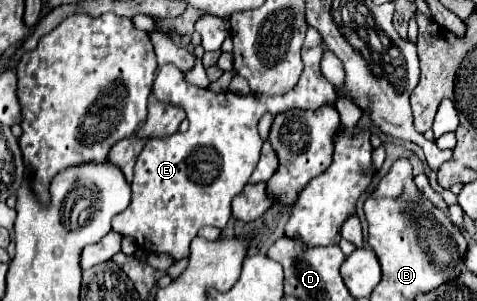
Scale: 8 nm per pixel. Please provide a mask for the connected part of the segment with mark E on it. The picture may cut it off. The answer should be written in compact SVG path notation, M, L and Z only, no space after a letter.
M313 27L307 29L301 57L303 57L303 65L305 65L301 79L299 79L297 87L291 89L291 93L281 95L281 97L269 97L263 93L261 95L255 95L255 93L237 95L231 91L215 93L211 89L197 89L193 85L185 83L183 73L175 65L171 65L171 63L161 65L157 71L155 83L153 83L153 95L167 105L181 107L187 113L189 129L187 129L187 133L175 133L175 135L167 137L167 141L149 141L143 147L141 155L137 157L137 163L135 163L135 177L131 183L131 189L133 189L131 203L125 211L121 211L113 217L113 231L131 237L135 241L137 249L141 249L143 253L167 253L169 257L179 261L179 259L189 257L189 243L193 237L197 237L201 227L205 227L205 225L225 227L231 217L231 201L247 185L247 181L259 161L259 155L261 155L263 141L257 131L257 123L259 123L261 115L265 111L281 113L281 111L289 111L289 109L315 111L325 105L335 107L335 103L337 103L337 91L323 77L321 67L319 67L319 61L323 57L321 37Z

